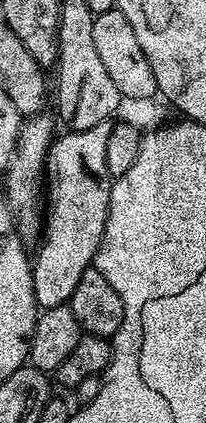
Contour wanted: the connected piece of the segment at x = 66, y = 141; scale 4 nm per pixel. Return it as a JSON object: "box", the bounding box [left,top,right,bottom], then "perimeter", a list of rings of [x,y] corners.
{"box":[32,120,112,310],"perimeter":[[[110,120],[100,122],[97,126],[92,126],[92,130],[66,130],[66,133],[59,135],[54,143],[50,145],[50,153],[46,155],[46,171],[44,173],[44,227],[40,233],[40,243],[38,248],[38,257],[35,255],[32,260],[34,270],[34,297],[38,303],[39,309],[45,310],[55,308],[61,304],[69,305],[72,298],[72,290],[76,290],[76,282],[80,282],[80,274],[88,270],[94,263],[94,256],[98,253],[98,243],[102,240],[102,231],[108,218],[110,209],[110,186],[112,178],[108,174],[108,134],[112,134],[112,123]]]}

